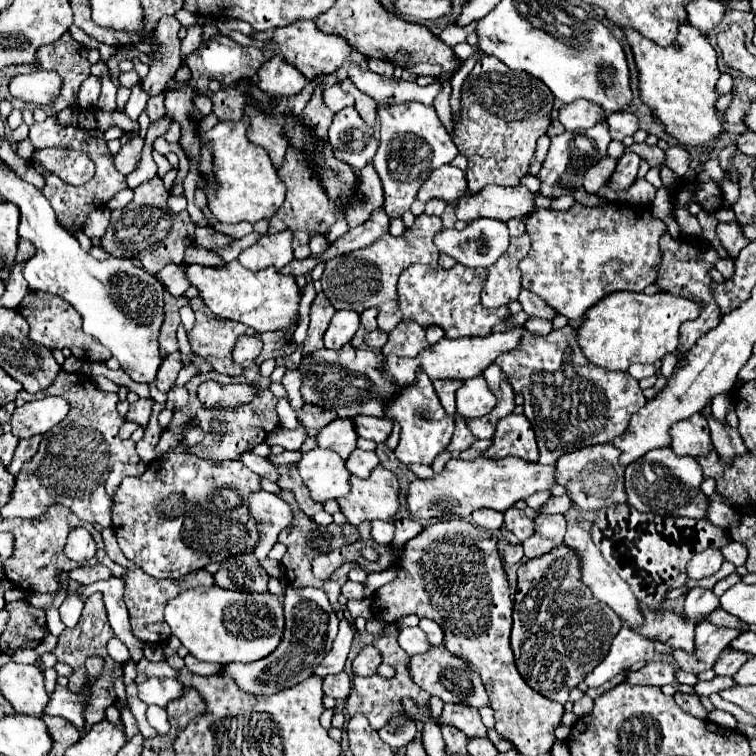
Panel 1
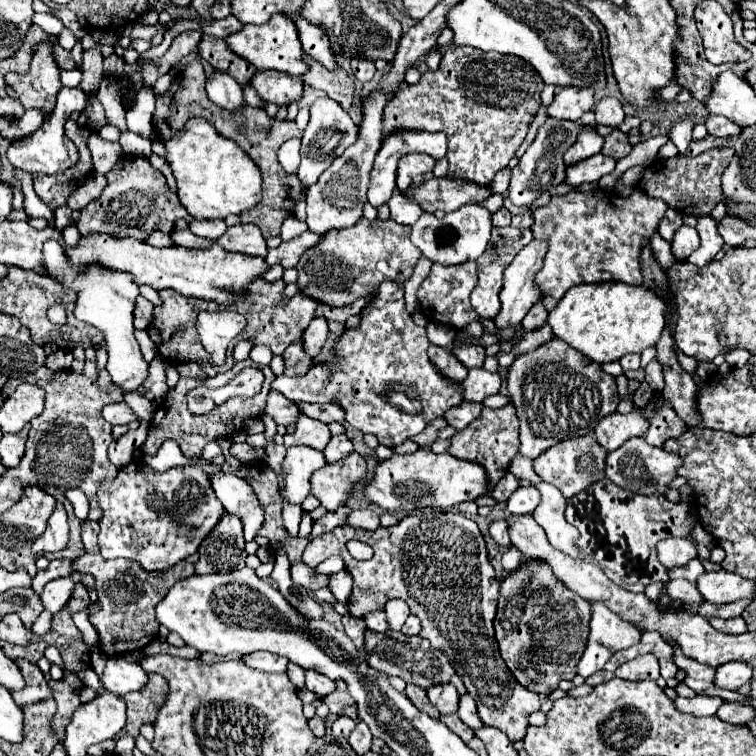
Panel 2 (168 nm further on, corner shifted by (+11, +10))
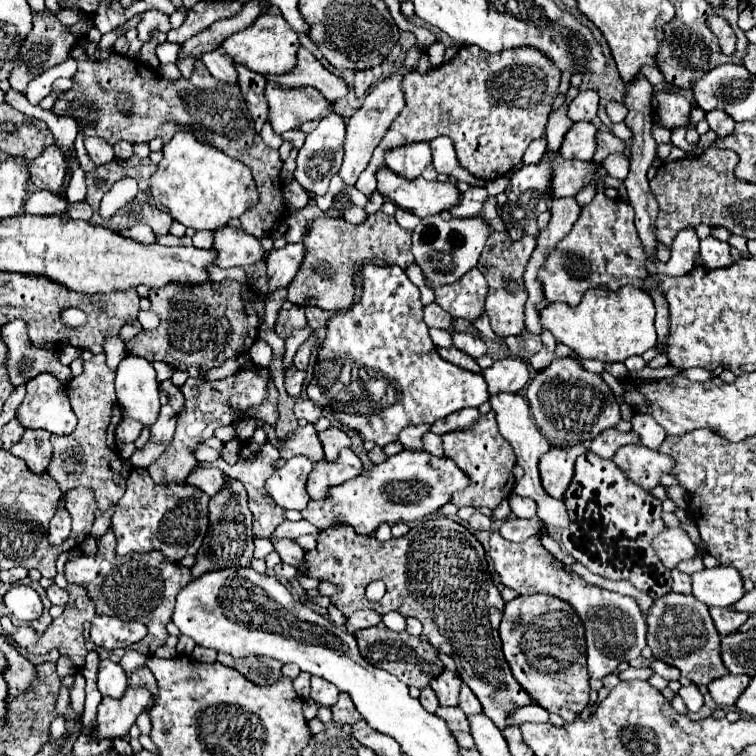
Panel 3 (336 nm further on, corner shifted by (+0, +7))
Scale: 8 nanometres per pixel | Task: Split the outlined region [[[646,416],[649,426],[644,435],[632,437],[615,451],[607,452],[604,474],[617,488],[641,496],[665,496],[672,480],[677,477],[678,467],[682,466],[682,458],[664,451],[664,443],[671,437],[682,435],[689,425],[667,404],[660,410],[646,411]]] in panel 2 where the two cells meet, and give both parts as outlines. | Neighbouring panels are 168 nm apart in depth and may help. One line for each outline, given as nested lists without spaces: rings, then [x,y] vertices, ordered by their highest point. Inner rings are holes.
[[[667,404],[660,410],[646,411],[646,416],[649,426],[641,437],[653,447],[663,447],[666,440],[679,437],[689,426],[676,414],[674,408]]]
[[[636,436],[628,439],[615,451],[607,452],[604,474],[617,488],[627,489],[641,496],[665,496],[681,466],[682,458],[678,455],[664,451],[663,447],[648,445],[643,437]]]

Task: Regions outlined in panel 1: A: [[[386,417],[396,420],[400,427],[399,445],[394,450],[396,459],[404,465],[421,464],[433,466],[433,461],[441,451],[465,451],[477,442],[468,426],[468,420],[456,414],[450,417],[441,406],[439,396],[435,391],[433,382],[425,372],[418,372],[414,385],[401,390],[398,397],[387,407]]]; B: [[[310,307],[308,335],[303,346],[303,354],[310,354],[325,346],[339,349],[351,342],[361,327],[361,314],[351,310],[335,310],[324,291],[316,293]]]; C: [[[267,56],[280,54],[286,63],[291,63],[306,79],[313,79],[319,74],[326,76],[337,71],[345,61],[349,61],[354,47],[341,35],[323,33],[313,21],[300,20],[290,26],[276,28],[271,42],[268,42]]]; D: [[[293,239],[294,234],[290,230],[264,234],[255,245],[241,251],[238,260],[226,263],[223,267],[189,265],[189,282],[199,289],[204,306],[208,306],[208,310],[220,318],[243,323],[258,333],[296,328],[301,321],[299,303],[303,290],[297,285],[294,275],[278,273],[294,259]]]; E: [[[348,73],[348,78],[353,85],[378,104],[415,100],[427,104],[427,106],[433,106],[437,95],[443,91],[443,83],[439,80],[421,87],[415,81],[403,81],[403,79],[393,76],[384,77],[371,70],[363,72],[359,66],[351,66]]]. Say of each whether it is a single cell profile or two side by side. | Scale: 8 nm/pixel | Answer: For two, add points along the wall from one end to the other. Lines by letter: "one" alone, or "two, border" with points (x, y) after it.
A: two, border (454, 417), (453, 431), (446, 447), (447, 449)
B: two, border (336, 310), (324, 330), (324, 345)
C: one
D: two, border (237, 261), (246, 268), (253, 270), (268, 266), (274, 267), (277, 270)
E: one

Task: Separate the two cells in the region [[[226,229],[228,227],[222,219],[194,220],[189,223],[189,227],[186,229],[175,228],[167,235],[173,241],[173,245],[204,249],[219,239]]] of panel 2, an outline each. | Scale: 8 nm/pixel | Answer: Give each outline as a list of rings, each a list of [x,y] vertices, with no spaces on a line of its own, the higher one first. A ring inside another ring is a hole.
[[[210,219],[205,221],[194,220],[189,223],[187,227],[189,232],[192,232],[197,237],[205,239],[211,239],[215,242],[216,239],[224,234],[226,229],[228,229],[226,223],[222,219]]]
[[[175,228],[170,233],[167,233],[167,235],[173,241],[173,245],[179,245],[181,247],[204,249],[212,245],[211,239],[204,240],[201,237],[197,237],[192,232],[189,232],[188,228],[183,230]]]

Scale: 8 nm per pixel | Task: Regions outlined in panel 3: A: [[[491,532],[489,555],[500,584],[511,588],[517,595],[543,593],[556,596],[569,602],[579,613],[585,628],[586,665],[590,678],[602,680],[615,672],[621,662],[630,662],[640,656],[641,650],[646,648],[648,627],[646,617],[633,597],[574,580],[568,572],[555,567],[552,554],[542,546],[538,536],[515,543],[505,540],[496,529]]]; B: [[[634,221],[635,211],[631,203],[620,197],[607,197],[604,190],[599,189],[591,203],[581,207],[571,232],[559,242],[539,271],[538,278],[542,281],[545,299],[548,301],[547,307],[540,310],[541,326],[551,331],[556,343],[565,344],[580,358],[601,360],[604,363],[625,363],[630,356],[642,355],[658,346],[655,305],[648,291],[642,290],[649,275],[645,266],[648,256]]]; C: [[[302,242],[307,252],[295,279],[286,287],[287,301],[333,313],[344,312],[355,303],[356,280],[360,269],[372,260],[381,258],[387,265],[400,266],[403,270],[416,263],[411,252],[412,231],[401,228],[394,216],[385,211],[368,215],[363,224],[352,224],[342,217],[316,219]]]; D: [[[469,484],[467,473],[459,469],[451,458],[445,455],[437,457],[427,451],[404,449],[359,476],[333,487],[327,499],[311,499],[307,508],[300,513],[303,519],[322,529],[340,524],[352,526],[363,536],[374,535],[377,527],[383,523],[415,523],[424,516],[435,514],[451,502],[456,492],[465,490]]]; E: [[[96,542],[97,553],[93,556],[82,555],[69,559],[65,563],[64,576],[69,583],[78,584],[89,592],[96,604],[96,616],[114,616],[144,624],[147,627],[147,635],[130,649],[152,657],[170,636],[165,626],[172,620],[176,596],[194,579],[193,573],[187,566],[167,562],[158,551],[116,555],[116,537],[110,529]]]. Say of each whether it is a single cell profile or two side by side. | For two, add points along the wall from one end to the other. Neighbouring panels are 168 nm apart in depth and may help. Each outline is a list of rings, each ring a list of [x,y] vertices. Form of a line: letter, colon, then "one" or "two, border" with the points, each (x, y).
A: one
B: two, border (641, 289), (629, 284), (616, 290), (589, 288), (576, 305), (558, 301), (548, 303)
C: one
D: one
E: one

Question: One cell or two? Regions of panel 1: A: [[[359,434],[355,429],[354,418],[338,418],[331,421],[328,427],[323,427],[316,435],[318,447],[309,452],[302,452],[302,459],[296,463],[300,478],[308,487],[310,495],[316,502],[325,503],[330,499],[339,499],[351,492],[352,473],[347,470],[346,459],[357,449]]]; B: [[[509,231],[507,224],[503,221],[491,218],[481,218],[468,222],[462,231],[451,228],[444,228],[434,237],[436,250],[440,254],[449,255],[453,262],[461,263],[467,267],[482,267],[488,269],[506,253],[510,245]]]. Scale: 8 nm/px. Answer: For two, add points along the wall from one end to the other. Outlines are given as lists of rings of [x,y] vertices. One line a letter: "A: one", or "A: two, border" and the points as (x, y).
A: two, border (318, 447), (332, 449), (345, 460)
B: one

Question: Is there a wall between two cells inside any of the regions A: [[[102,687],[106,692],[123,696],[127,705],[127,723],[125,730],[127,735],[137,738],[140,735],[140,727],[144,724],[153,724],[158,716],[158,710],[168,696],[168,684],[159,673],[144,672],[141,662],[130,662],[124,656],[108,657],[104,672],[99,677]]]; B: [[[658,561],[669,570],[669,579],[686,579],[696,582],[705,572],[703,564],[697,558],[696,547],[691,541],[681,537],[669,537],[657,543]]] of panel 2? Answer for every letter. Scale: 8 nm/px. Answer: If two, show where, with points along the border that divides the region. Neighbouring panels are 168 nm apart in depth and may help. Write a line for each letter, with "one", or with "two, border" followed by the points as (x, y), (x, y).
A: two, border (147, 672), (147, 681), (141, 688), (122, 695)
B: two, border (696, 558), (691, 558), (681, 566), (668, 569)

